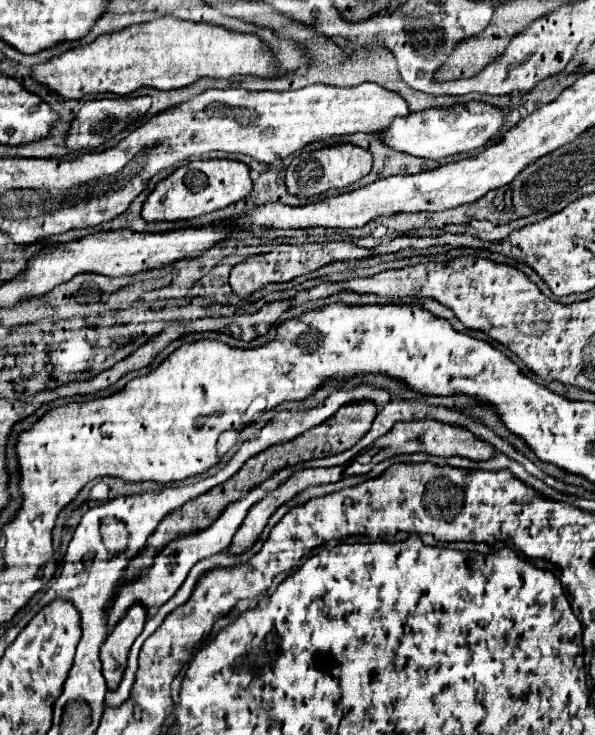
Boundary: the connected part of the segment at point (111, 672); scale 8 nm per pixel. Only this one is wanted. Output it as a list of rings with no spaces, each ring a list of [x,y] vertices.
[[[133,605],[101,647],[103,675],[111,691],[115,691],[123,679],[131,643],[143,631],[143,623],[145,623],[145,609],[141,605]]]

